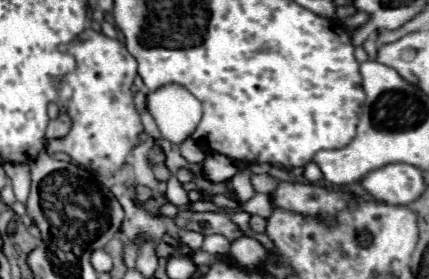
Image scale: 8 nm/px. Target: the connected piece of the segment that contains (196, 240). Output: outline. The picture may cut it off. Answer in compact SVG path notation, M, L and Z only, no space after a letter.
M182 232L180 234L180 242L182 244L186 244L188 248L192 248L192 250L200 250L202 248L202 240L204 240L204 236L202 234L198 234L198 232Z

